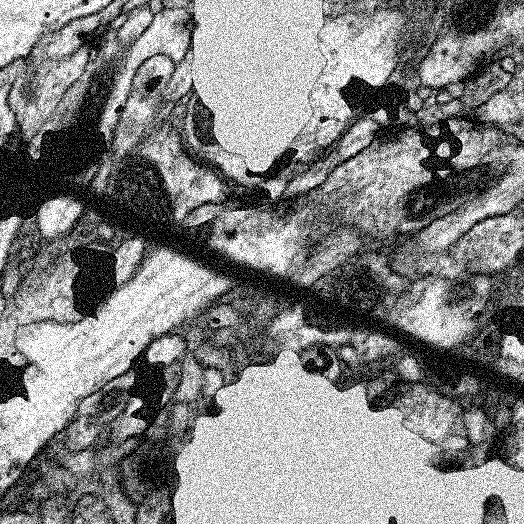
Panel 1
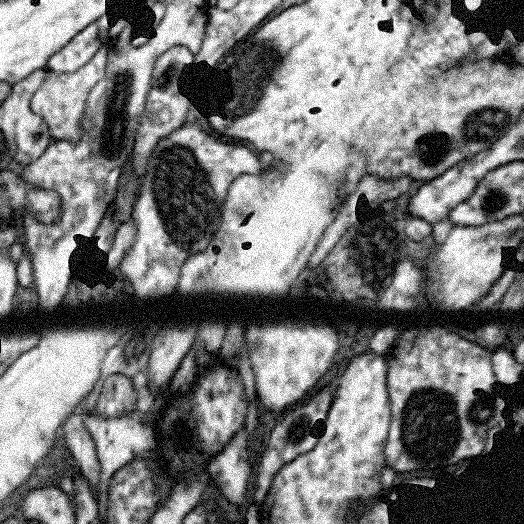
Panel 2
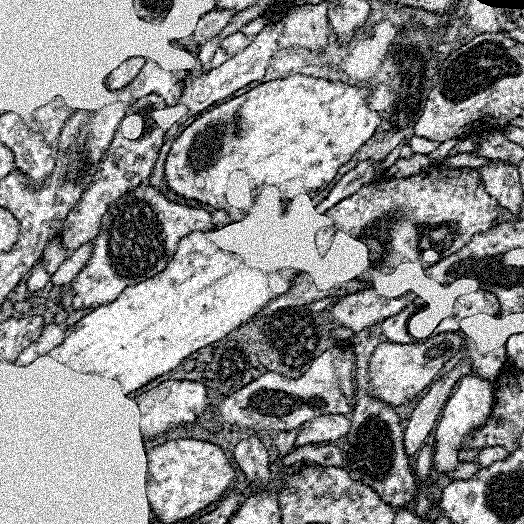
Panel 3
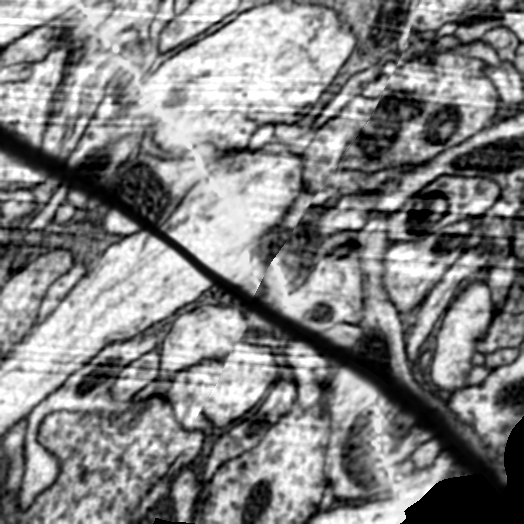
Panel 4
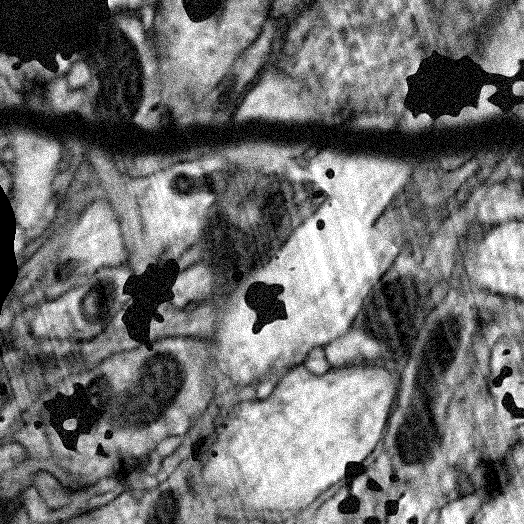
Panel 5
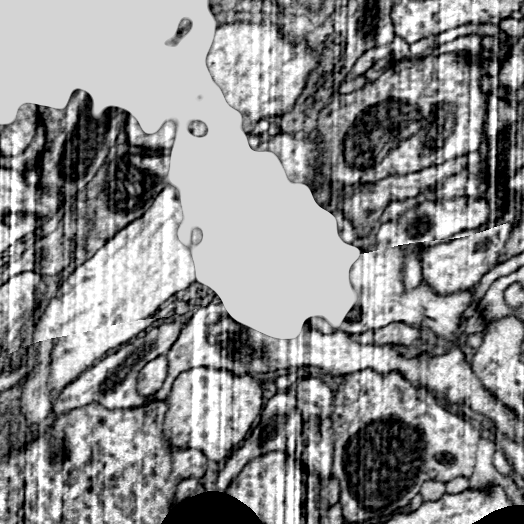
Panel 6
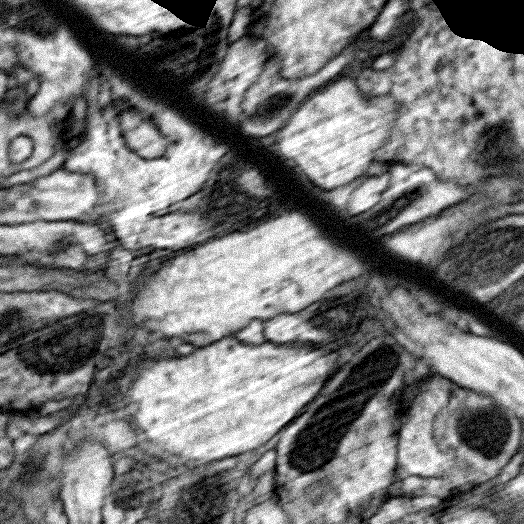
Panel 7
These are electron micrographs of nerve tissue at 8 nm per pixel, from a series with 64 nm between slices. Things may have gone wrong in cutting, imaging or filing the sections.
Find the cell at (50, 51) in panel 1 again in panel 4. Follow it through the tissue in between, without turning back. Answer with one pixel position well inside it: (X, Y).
(32, 48)

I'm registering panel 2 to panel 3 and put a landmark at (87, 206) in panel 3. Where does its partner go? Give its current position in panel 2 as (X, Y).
(131, 169)

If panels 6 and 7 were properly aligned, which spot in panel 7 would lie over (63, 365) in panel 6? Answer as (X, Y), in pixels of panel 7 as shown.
(459, 221)

